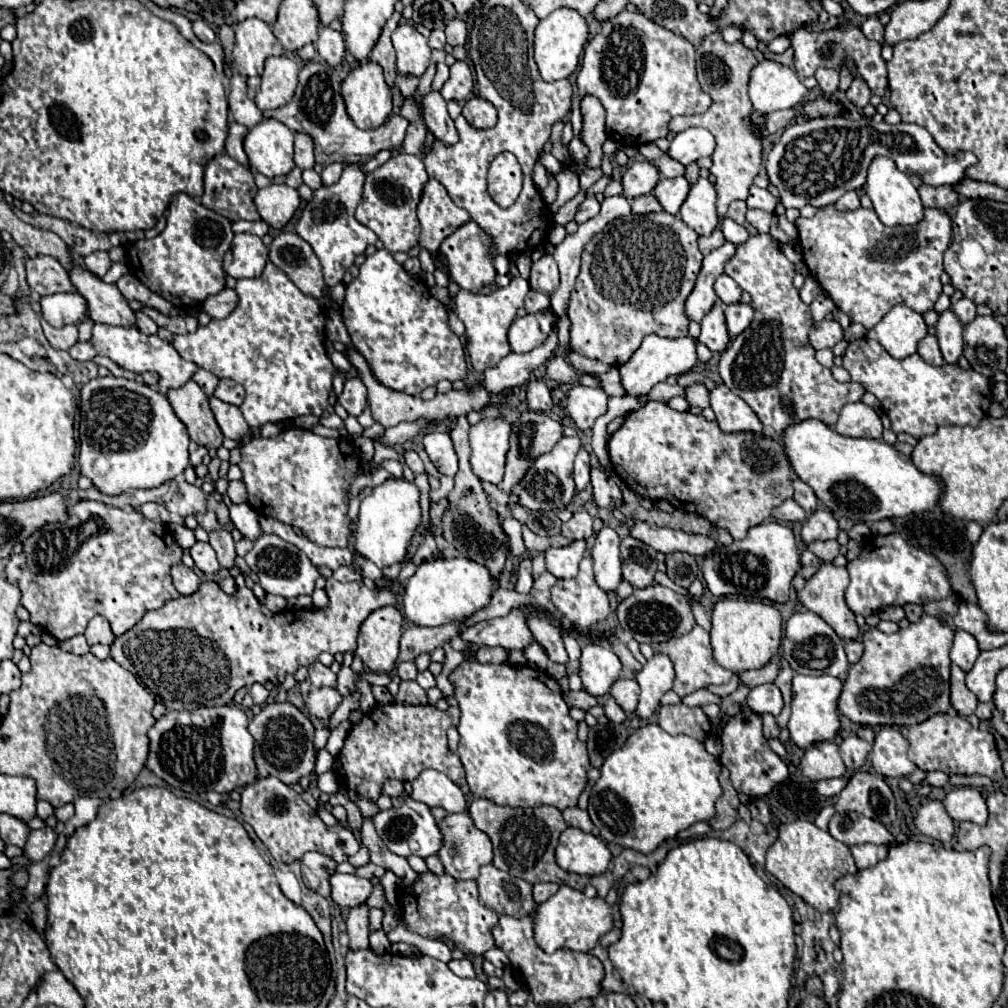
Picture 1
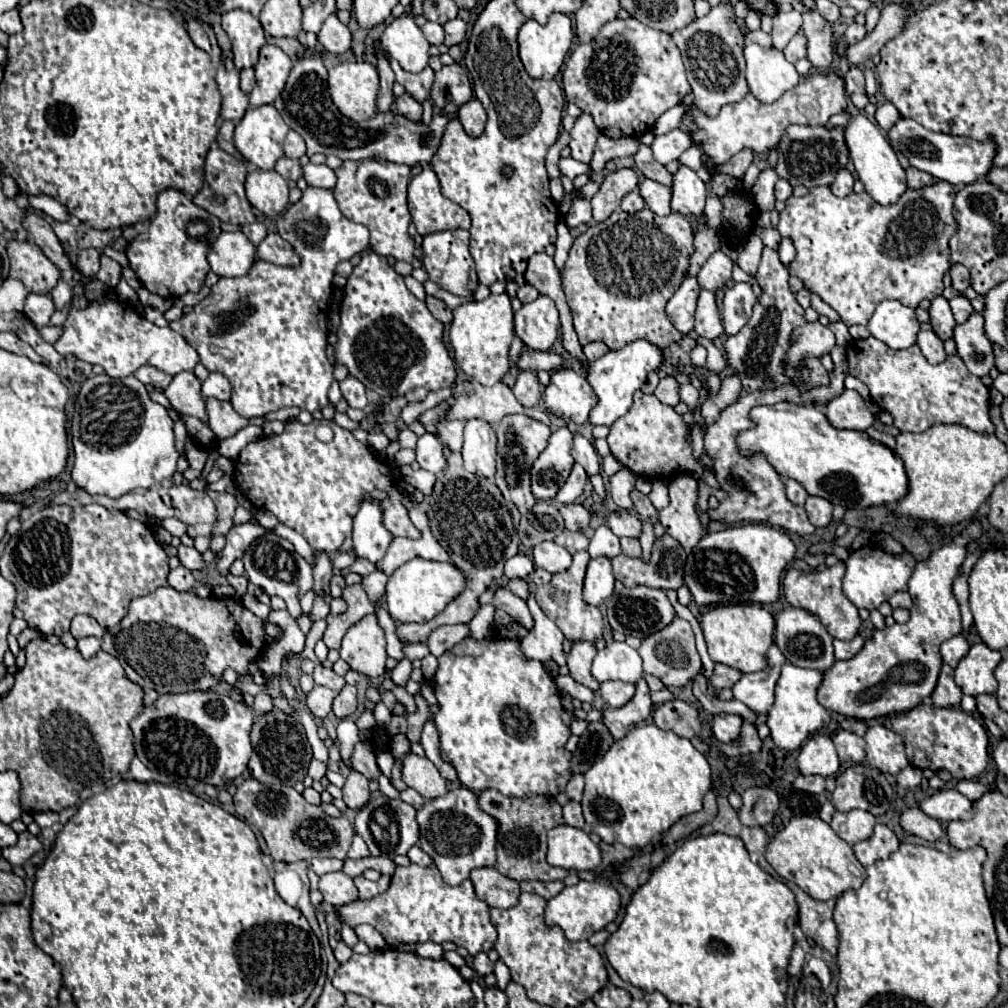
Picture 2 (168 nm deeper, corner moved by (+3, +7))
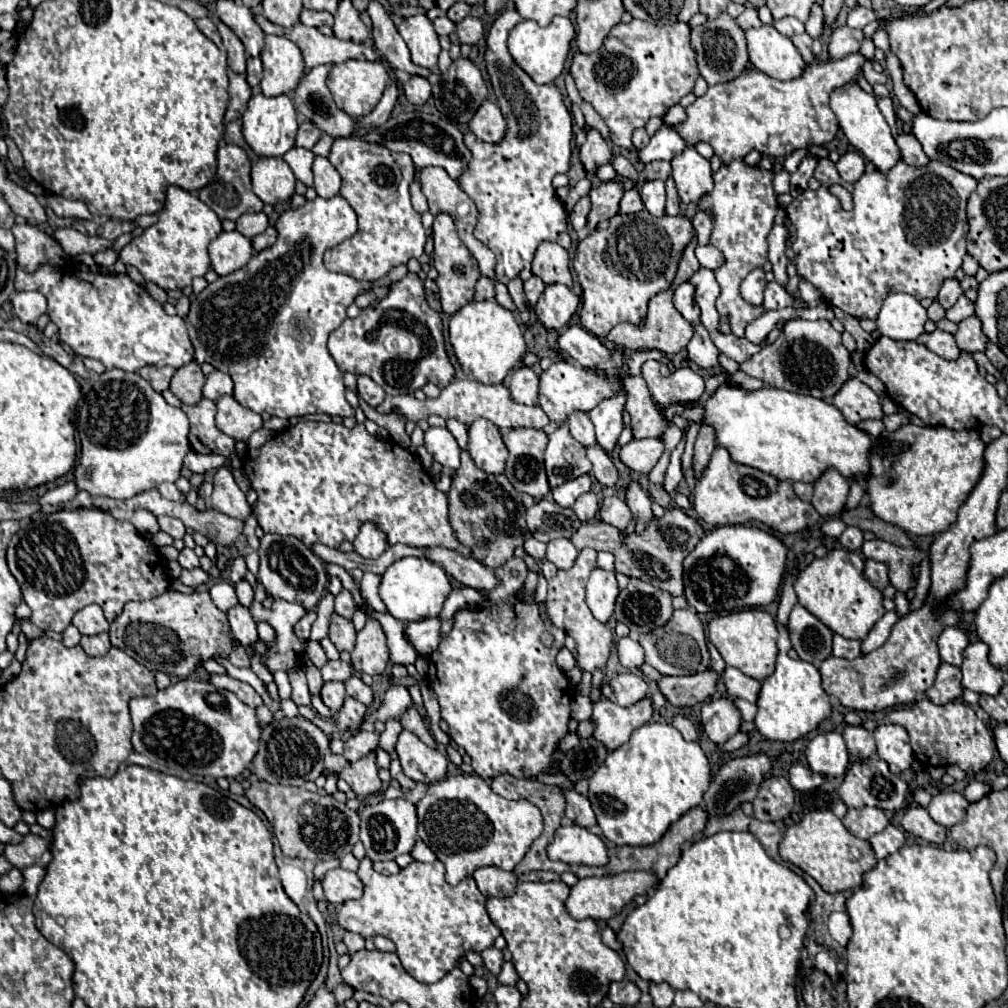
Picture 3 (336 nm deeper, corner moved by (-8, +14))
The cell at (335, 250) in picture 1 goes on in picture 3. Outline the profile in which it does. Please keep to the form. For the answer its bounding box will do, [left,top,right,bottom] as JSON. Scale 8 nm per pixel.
[186,196,372,418]

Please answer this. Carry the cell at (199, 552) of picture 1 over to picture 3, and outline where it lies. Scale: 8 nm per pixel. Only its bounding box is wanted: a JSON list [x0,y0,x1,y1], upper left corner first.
[178,548,200,570]

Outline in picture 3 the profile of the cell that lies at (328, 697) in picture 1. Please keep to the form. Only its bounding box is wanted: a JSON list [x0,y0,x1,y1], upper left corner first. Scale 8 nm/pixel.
[322,682,346,712]

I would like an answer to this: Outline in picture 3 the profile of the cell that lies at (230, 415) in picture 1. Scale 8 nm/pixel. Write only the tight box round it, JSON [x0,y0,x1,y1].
[216,396,262,440]

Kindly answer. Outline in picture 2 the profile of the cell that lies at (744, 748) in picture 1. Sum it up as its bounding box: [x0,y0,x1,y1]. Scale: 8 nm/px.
[713,713,743,743]

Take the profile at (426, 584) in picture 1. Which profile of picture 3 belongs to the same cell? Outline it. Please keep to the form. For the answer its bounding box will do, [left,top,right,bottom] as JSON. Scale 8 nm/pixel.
[380,558,452,622]

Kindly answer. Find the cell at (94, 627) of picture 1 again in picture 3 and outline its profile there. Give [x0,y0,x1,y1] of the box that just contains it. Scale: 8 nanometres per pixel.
[72,604,108,636]

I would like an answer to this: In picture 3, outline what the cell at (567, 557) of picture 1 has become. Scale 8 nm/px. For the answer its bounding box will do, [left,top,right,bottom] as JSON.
[546,538,578,570]

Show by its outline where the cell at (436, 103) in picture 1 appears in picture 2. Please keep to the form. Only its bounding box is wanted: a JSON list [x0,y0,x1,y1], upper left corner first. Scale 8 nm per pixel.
[389,57,433,103]

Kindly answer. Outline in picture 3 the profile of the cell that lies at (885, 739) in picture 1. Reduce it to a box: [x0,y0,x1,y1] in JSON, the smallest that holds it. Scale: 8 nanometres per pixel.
[874,724,914,774]

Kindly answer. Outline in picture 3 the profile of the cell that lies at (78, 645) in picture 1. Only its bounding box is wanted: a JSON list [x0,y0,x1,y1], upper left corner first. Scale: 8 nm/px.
[62,626,80,648]

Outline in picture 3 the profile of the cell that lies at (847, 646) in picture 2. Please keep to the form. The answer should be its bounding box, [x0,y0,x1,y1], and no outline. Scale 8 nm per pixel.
[832,634,860,660]

